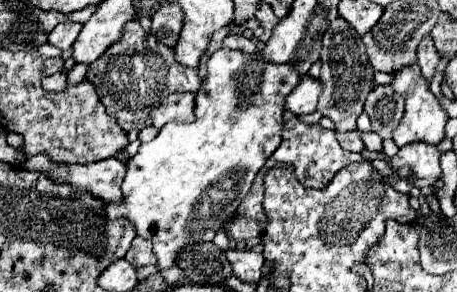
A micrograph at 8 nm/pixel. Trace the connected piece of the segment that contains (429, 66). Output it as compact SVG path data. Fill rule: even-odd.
M431 35L425 37L425 41L421 41L421 49L417 49L417 65L421 67L421 75L431 81L435 71L437 71L437 63L439 63L439 53L435 51L433 39Z

